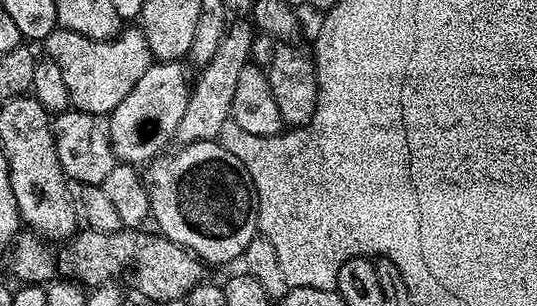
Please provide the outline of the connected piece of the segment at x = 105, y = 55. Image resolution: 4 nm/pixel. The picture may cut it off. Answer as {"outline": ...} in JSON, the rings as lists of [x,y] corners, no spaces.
{"outline":[[[135,28],[135,30],[124,29],[118,38],[105,42],[98,42],[96,38],[86,38],[84,34],[78,34],[72,30],[60,29],[58,33],[50,34],[45,39],[46,46],[46,57],[54,58],[57,64],[70,68],[72,71],[74,71],[73,69],[79,70],[79,90],[87,97],[85,110],[89,113],[106,116],[115,109],[125,96],[129,96],[133,84],[137,84],[137,80],[151,67],[153,61],[149,40],[139,28]]]}

